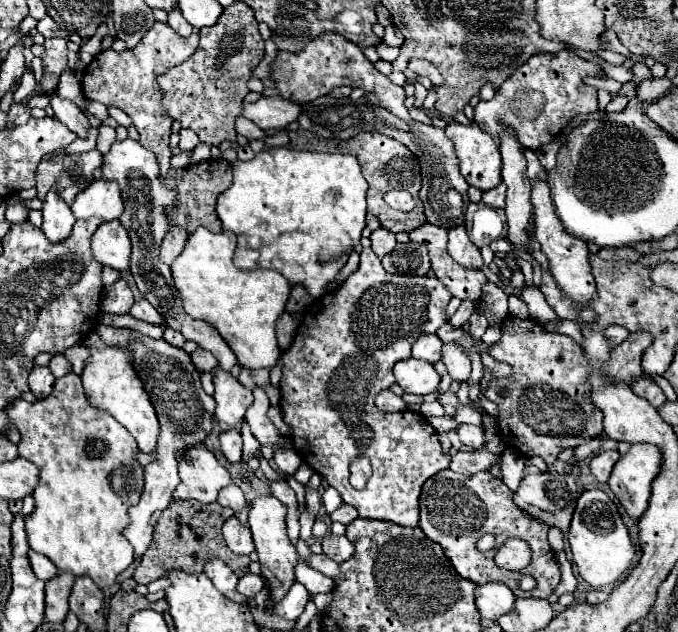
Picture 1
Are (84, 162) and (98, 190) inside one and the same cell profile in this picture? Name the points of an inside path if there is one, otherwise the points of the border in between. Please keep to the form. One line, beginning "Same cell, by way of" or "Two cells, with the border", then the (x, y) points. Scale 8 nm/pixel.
Two cells, with the border (71, 206), (71, 203), (73, 203), (75, 197), (81, 191), (87, 189), (87, 187), (89, 187), (89, 185), (91, 185), (91, 183), (94, 180)

